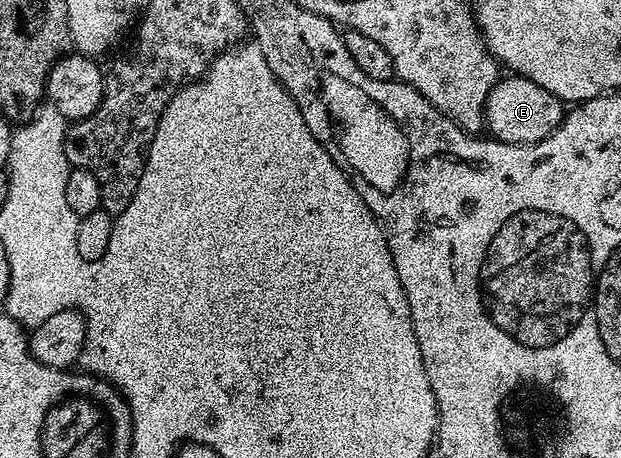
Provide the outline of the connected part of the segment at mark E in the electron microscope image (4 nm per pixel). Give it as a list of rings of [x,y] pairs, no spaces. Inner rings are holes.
[[[505,76],[493,85],[493,91],[485,101],[483,126],[490,130],[496,141],[509,148],[530,146],[555,132],[567,110],[560,98],[556,98],[547,88],[535,84],[526,78]]]

